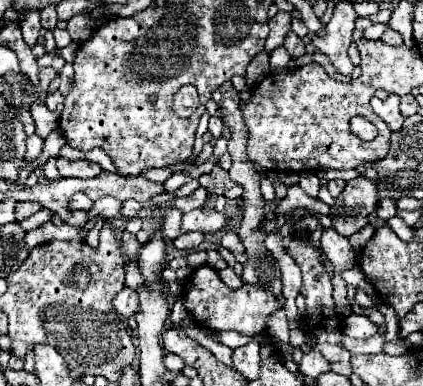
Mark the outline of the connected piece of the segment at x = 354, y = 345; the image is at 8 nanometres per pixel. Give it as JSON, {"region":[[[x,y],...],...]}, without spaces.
{"region":[[[374,334],[366,340],[352,340],[348,336],[342,338],[342,346],[352,354],[380,354],[384,348],[384,334]]]}

